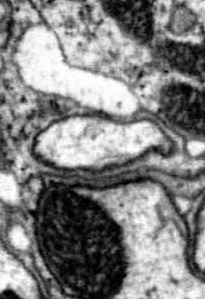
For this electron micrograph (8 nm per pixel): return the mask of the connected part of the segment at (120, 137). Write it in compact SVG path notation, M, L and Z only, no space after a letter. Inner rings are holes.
M73 115L59 121L53 121L47 129L43 129L35 137L33 153L41 161L65 169L85 169L85 171L103 171L127 165L149 151L159 151L163 155L171 153L173 143L161 131L161 127L151 119L137 119L137 121L115 121L105 115Z

